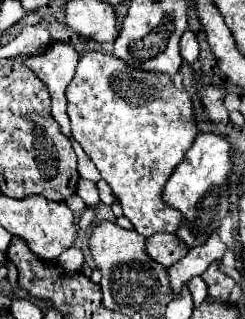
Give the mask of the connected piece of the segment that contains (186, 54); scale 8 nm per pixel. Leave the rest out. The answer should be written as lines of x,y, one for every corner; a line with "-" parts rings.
186,30
184,36
180,38
180,56
184,62
188,64
194,64
198,60
198,42
196,42
196,34

